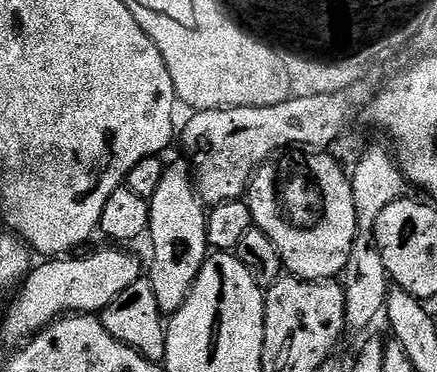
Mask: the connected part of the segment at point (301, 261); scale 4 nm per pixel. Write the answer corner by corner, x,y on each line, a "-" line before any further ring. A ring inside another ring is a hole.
290,151
275,156
255,169
244,197
256,228
272,239
283,266
303,281
329,281
345,274
348,255
352,255
358,237
350,177
332,154

